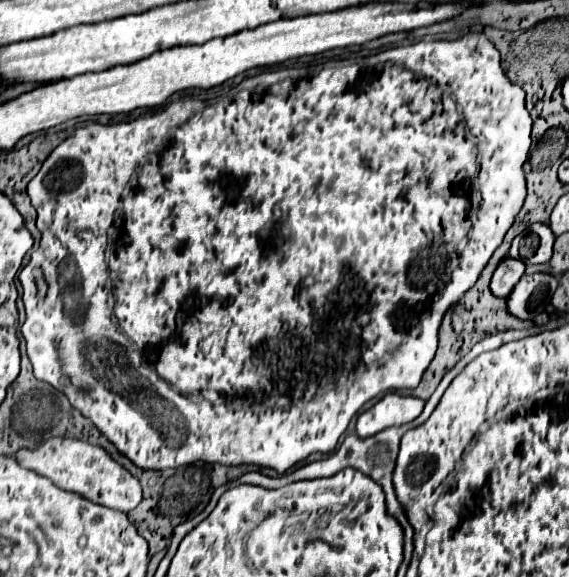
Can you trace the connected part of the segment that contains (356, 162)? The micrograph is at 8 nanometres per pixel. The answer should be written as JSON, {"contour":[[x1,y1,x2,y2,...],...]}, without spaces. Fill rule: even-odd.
{"contour":[[467,33,455,41,419,41,389,48,371,57,355,59,355,63,343,67,269,71,241,81,231,93,217,101,179,99,150,116,117,125,91,123,77,129,73,137,53,149,41,171,27,185,27,193,37,211,41,245,31,253,19,273,27,313,21,333,27,341,27,355,33,363,35,377,65,393,71,405,93,421,121,455,129,457,141,469,173,469,203,461,221,465,253,463,285,473,311,453,331,453,351,417,367,401,393,389,413,389,419,385,435,357,443,315,475,285,525,203,523,163,531,147,533,121,525,109,525,91,507,79,499,61,499,51,483,33],[245,83,273,85,245,87],[471,149,477,149,477,165,471,165],[121,201,123,215,117,223,119,235,107,271,103,259,105,247,101,247,101,255,97,255,97,241,105,245,107,229,113,225],[107,279,111,281,111,293,115,297,113,311,107,305],[115,345,121,351,113,351]]}

